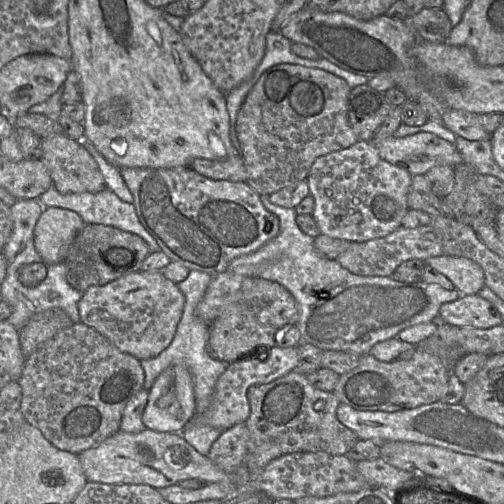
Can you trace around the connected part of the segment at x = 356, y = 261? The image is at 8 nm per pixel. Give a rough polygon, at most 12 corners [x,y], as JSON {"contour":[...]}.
{"contour":[[429,224],[400,226],[337,257],[359,276],[391,277],[410,259],[443,255]]}

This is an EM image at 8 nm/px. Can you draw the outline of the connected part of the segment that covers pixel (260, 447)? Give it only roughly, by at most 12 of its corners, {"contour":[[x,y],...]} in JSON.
{"contour":[[293,370],[247,391],[252,476],[296,452],[359,440],[333,392]]}

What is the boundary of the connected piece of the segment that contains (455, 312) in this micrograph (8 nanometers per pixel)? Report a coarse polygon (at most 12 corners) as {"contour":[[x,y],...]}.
{"contour":[[479,295],[441,305],[446,324],[488,329],[502,325],[497,308]]}

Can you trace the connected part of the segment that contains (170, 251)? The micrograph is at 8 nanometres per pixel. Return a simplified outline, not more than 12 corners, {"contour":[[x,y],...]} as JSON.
{"contour":[[121,168],[171,261],[215,276],[280,231],[247,182]]}

